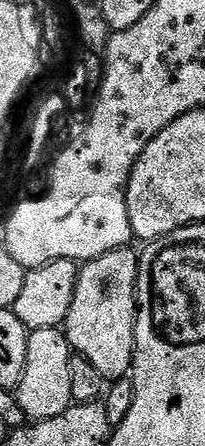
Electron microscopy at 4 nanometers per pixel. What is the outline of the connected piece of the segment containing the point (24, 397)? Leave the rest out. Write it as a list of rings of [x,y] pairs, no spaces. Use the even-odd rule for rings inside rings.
[[[49,327],[30,332],[28,361],[24,365],[24,377],[16,389],[18,404],[24,409],[27,420],[60,417],[60,413],[64,413],[72,405],[72,380],[68,373],[71,354],[65,330]]]

